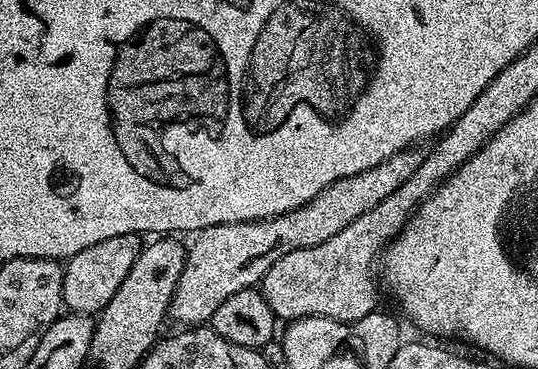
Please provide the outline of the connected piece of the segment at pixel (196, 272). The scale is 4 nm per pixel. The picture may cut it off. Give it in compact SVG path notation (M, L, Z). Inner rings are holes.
M418 147L404 149L401 153L384 159L382 163L376 163L376 167L368 167L368 171L360 171L358 175L336 179L336 183L324 187L324 191L320 191L320 195L316 195L307 205L296 207L279 217L244 223L220 223L214 227L197 230L192 237L194 242L189 242L186 262L180 279L176 283L176 291L170 300L169 320L171 322L174 320L178 324L175 326L178 327L205 326L216 311L216 307L220 307L220 303L224 303L228 295L236 295L236 291L255 288L268 271L268 267L276 263L276 259L284 259L288 251L300 251L300 247L316 247L316 243L324 243L324 239L332 239L332 235L344 231L344 227L348 227L352 219L360 219L364 211L372 211L376 203L388 199L388 195L392 195L396 187L402 186L416 172L416 167L420 167L420 163L424 163L426 153L420 150L421 148Z

